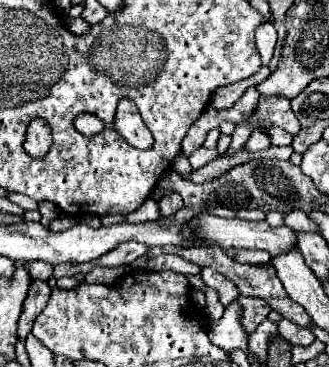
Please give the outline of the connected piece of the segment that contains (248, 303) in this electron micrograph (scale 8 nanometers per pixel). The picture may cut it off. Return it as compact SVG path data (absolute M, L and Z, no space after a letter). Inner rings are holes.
M239 296L237 298L237 304L241 306L241 326L245 328L247 334L255 332L255 328L267 318L267 314L271 312L269 304L265 304L265 300L259 300L259 298L245 298L245 296Z

